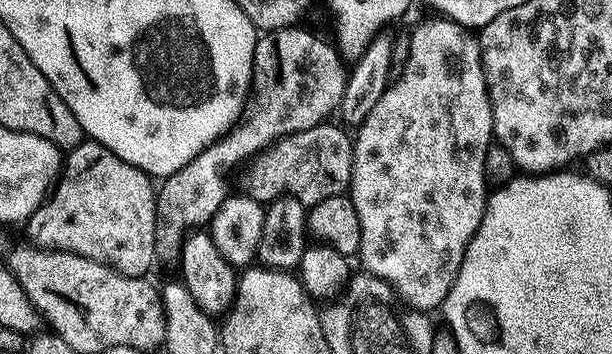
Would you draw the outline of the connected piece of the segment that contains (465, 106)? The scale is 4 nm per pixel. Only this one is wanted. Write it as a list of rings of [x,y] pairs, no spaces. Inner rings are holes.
[[[432,16],[429,22],[424,22],[416,31],[411,31],[410,56],[404,65],[404,73],[387,86],[378,104],[374,104],[370,116],[366,116],[364,123],[355,131],[352,143],[354,164],[350,187],[350,197],[358,212],[358,224],[362,224],[362,240],[358,255],[358,261],[362,264],[360,266],[369,274],[383,279],[407,305],[421,312],[432,312],[435,306],[436,309],[443,307],[446,296],[460,271],[466,248],[482,220],[484,206],[488,203],[490,193],[490,182],[484,173],[484,161],[488,147],[493,145],[493,142],[492,105],[488,99],[488,85],[484,75],[479,37],[469,27],[459,26],[451,18]]]

